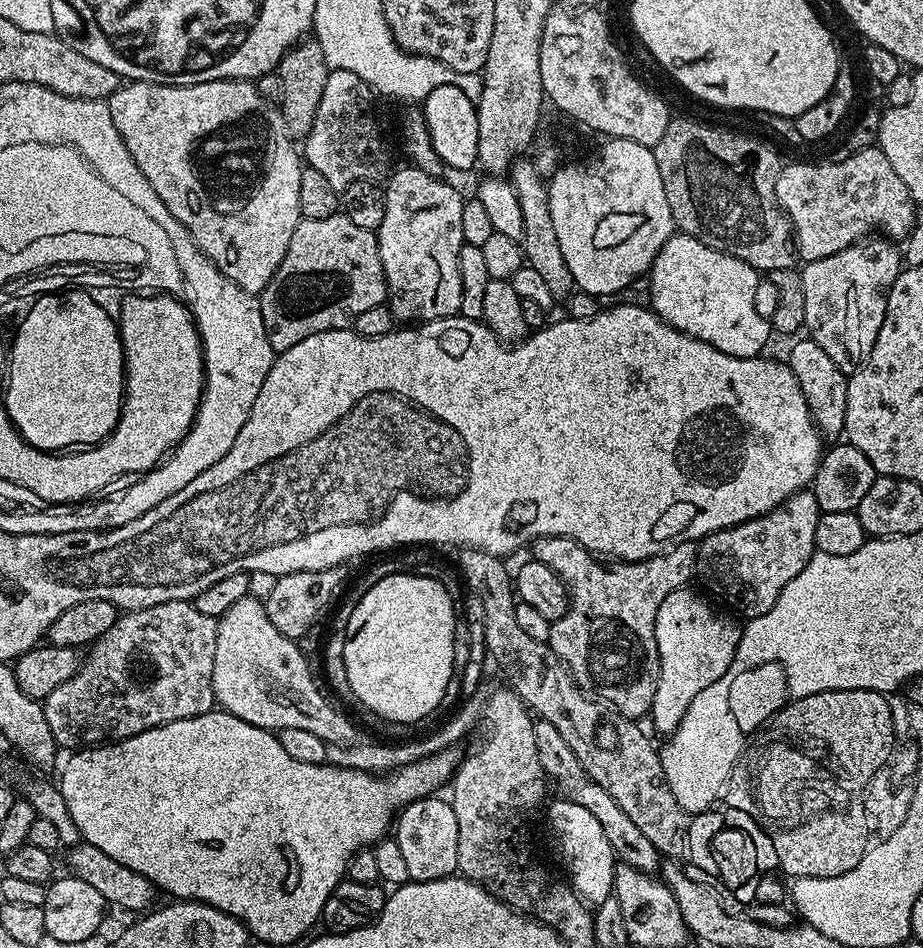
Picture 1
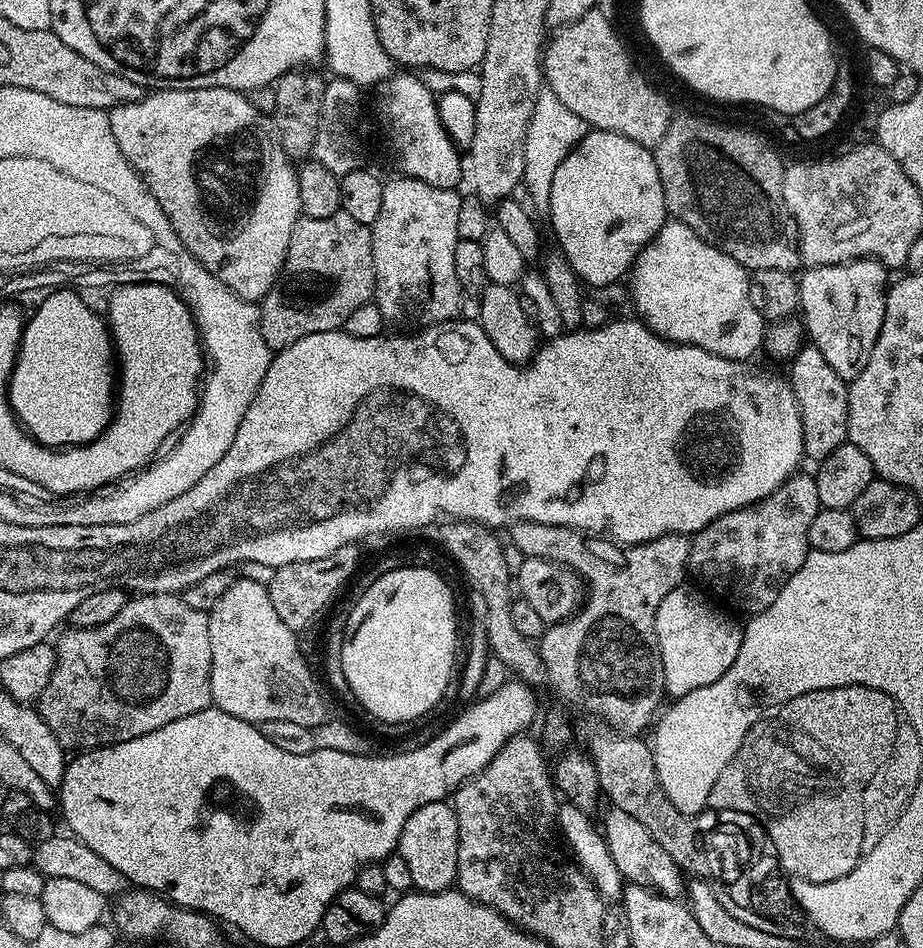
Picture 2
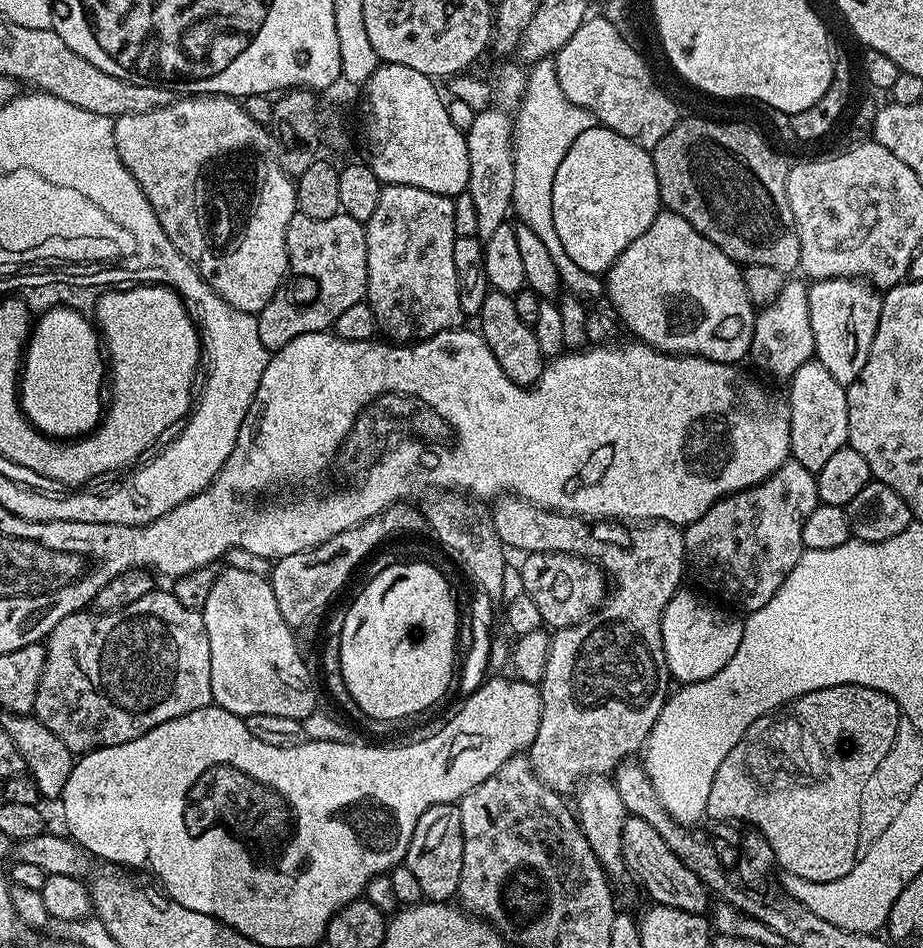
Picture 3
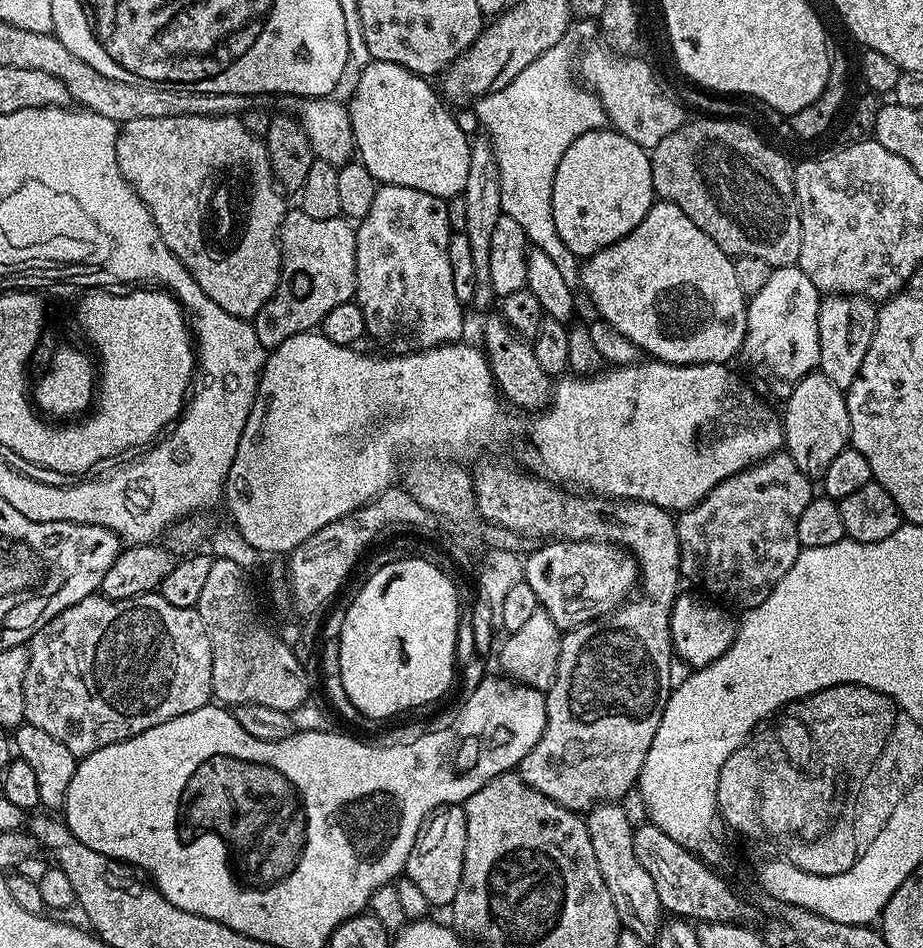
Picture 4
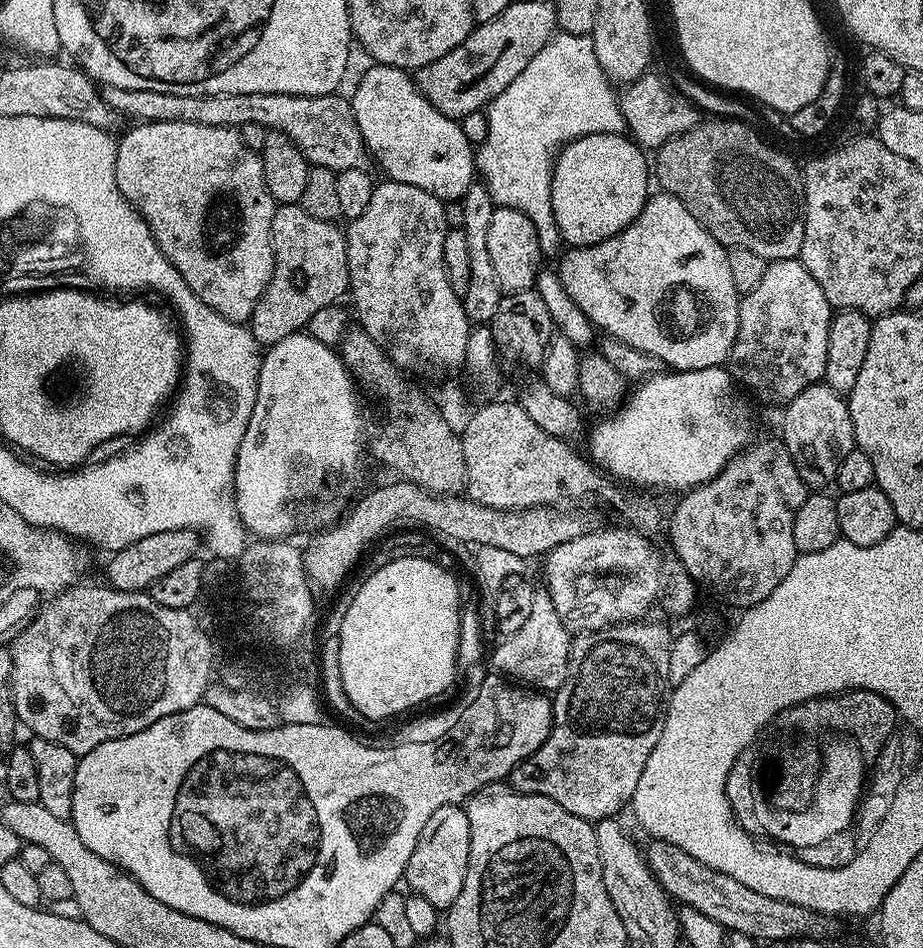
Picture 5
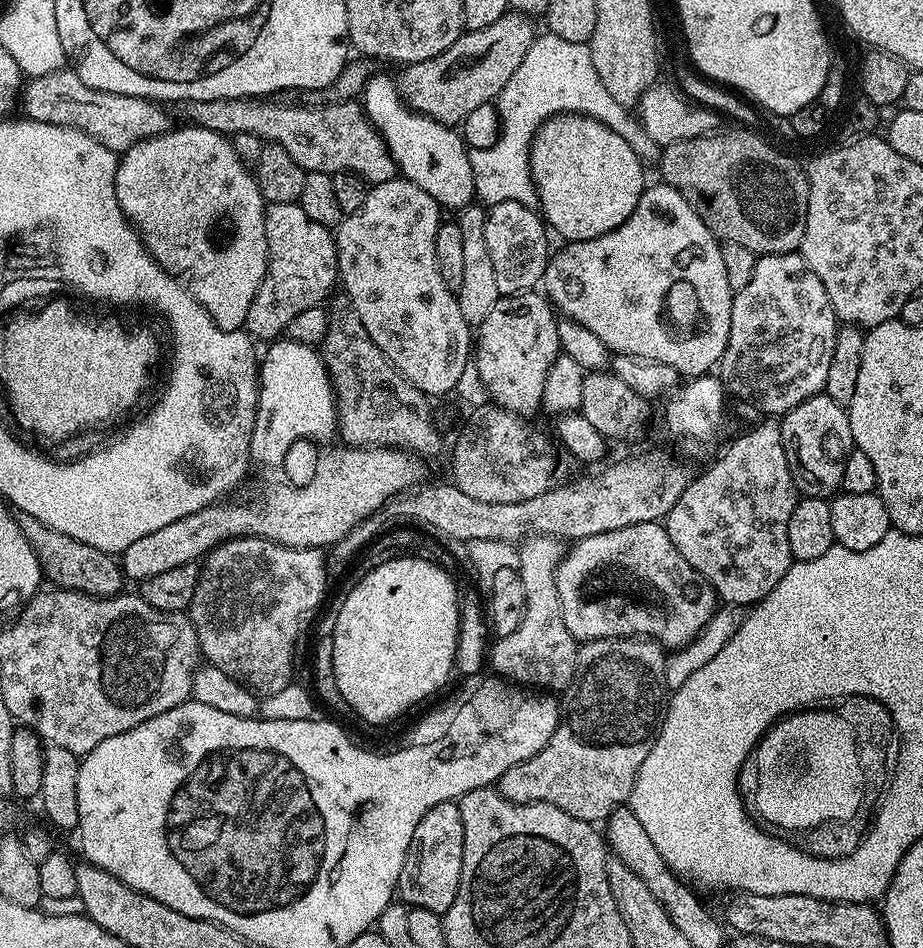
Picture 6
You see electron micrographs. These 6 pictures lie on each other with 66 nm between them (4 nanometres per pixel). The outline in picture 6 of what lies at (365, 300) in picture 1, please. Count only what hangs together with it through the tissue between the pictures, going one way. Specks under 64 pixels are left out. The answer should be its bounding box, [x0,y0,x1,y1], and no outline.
[244,203,338,342]

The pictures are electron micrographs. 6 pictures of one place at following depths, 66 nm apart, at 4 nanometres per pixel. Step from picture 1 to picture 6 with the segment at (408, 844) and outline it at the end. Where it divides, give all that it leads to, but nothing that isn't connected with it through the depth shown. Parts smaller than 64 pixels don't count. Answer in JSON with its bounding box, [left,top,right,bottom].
[398,802,462,914]

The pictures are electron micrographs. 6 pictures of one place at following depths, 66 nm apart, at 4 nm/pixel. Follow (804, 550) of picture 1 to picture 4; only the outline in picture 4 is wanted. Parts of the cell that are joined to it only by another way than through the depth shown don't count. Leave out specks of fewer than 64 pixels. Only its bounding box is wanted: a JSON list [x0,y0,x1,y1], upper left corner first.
[676,450,814,610]

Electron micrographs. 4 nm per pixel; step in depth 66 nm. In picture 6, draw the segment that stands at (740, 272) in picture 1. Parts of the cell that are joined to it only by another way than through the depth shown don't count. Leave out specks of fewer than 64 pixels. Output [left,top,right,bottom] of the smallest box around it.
[542,182,733,378]

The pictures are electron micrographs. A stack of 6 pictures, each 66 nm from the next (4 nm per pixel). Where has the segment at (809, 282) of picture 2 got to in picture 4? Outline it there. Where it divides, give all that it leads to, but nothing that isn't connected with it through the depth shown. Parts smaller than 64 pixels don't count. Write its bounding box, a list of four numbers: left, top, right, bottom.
[818,294,877,390]

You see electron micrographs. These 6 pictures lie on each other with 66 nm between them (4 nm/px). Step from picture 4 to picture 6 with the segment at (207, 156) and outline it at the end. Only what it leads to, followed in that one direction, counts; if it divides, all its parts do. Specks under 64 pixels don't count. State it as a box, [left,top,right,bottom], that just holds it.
[116,127,268,332]

